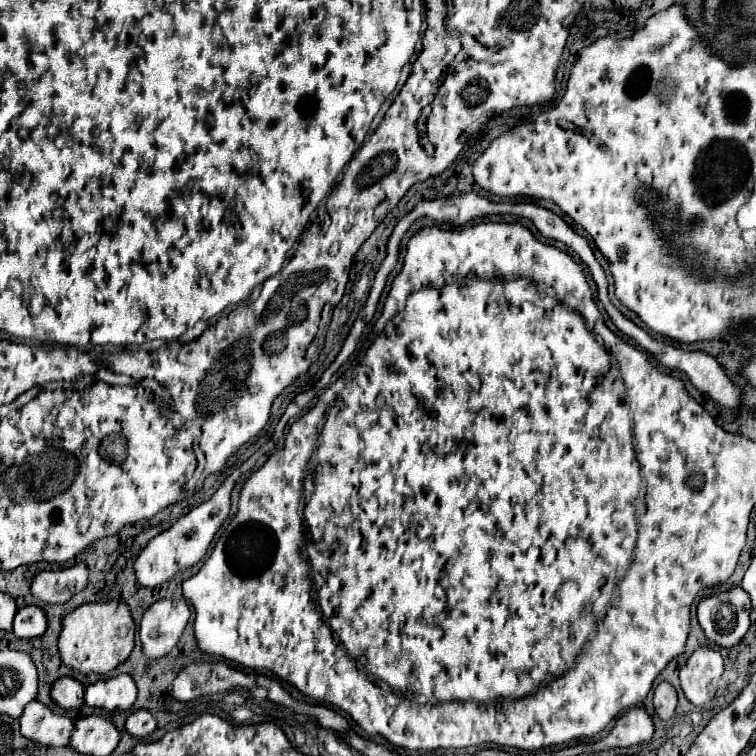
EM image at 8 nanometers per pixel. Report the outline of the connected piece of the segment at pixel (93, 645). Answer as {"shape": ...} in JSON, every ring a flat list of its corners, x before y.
{"shape":[[119,601,87,603,63,617,57,647,61,663,65,667,69,667,73,673,89,677,89,675,105,675,113,671,117,665,121,665,135,645,133,639,135,639,135,625,127,605]]}

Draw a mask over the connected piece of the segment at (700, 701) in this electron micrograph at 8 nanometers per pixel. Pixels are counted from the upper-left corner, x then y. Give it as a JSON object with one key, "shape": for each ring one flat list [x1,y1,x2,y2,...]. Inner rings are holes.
{"shape":[[699,647,679,675,681,691,693,707,705,707,717,693,723,675,723,657,717,649]]}

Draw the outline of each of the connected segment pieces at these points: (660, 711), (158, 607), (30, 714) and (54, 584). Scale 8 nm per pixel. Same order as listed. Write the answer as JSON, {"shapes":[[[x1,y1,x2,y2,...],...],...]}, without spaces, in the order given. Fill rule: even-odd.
{"shapes":[[[659,683,653,697,655,717,659,717,661,721,669,721,675,715,675,709,677,709,677,695,673,687,669,683]],[[161,599,153,603,139,623,139,639,143,645,143,655,147,659,165,657,179,641,187,621,191,617,189,605,173,599]],[[31,701,23,715,19,717,21,733,37,747,55,749,65,747,69,743,73,731,73,719,65,715,55,715,49,707,41,705,39,701]],[[79,563,67,571,41,571,31,583,31,595,39,603,67,603,87,585,87,567]]]}

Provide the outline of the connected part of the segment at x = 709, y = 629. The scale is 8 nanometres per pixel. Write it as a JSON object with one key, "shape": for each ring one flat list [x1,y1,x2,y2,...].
{"shape":[[741,587,729,591,717,591,705,597,697,607,697,621,709,641,715,647,737,645,749,629,749,595]]}

